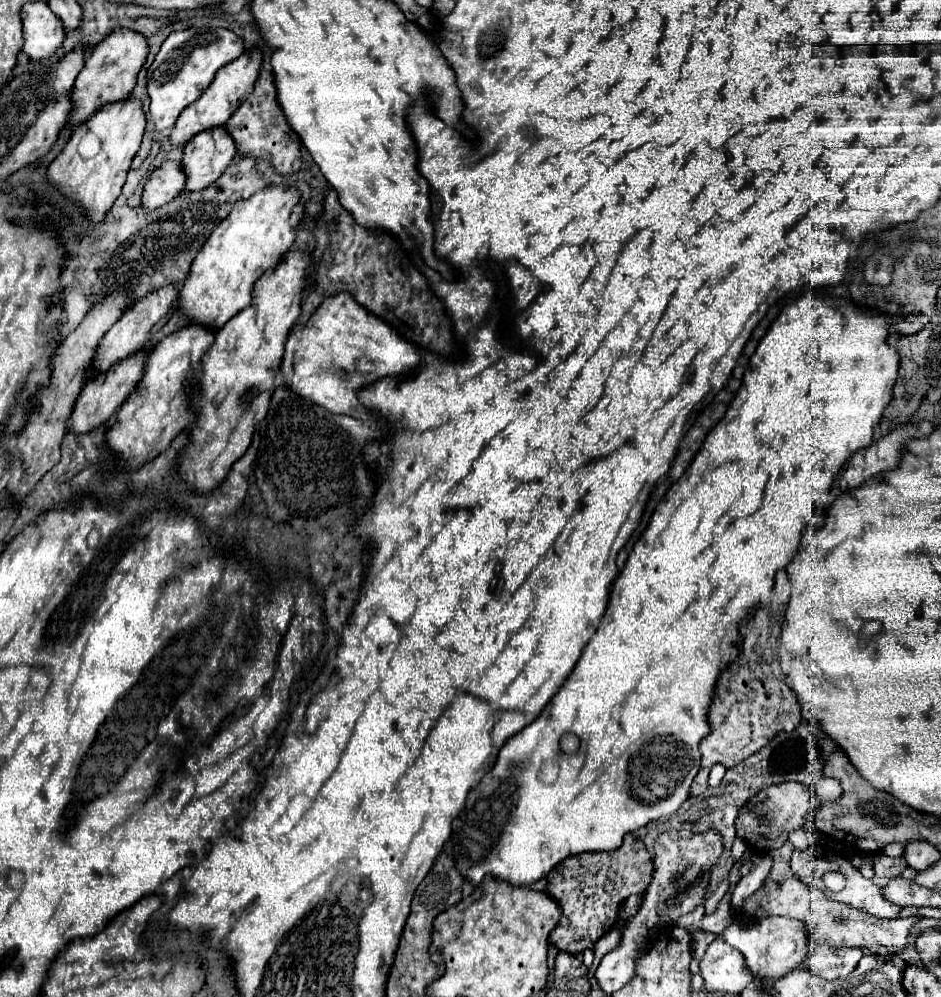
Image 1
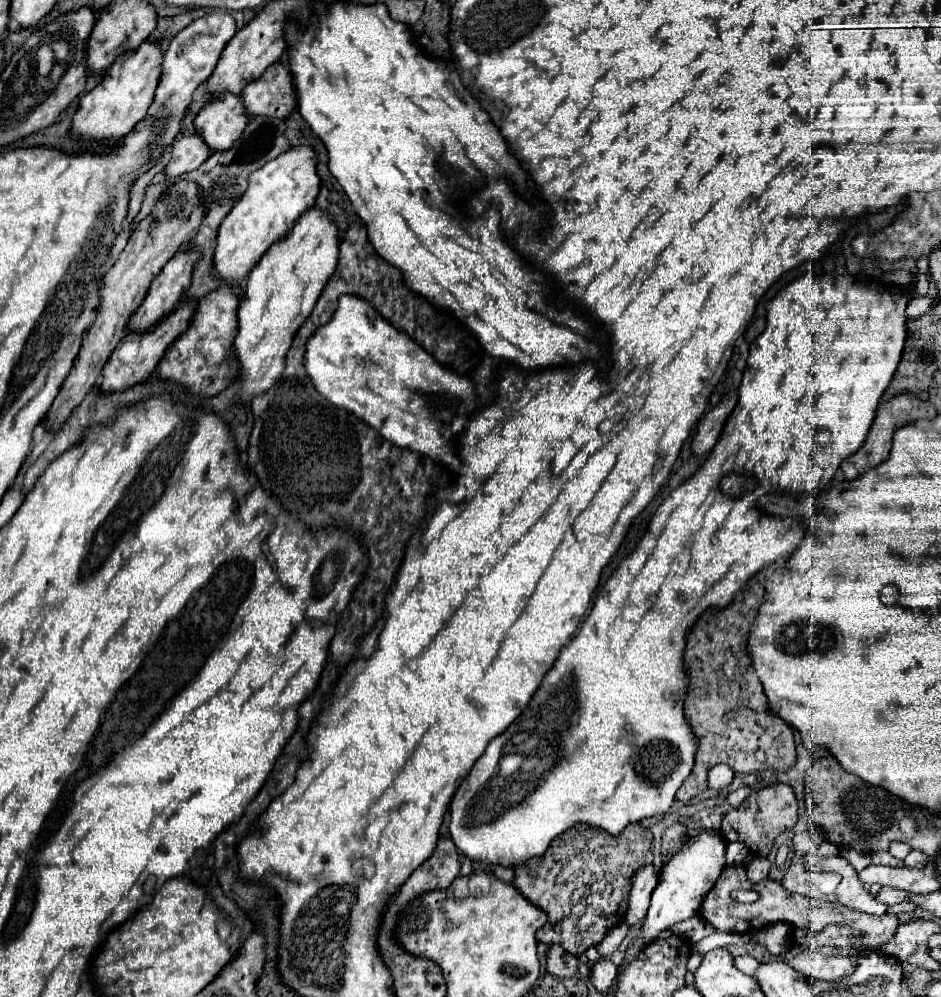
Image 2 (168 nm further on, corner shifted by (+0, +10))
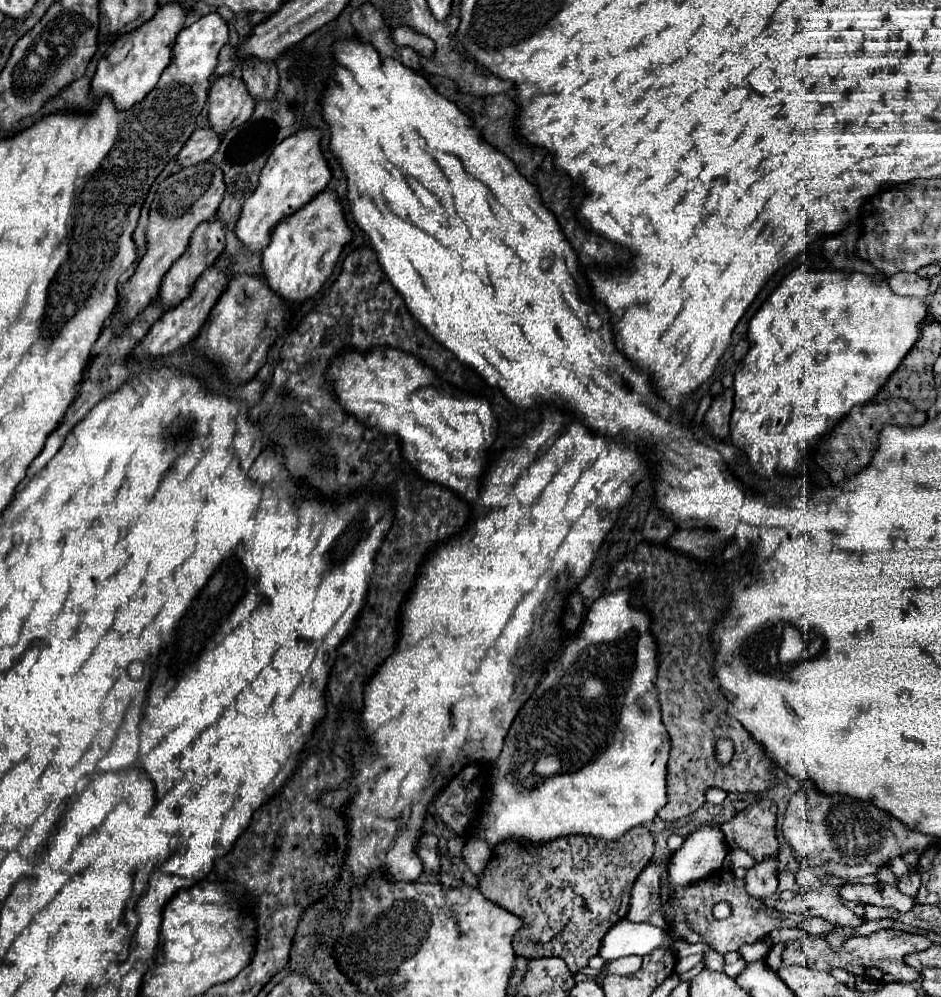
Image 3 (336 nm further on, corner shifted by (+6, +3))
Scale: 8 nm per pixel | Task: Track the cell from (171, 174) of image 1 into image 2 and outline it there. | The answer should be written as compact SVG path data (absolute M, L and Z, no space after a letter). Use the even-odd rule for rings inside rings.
M195 135L181 137L173 145L175 145L175 151L173 151L173 159L165 167L165 177L179 177L179 175L191 173L211 155L209 147L205 147L205 143Z

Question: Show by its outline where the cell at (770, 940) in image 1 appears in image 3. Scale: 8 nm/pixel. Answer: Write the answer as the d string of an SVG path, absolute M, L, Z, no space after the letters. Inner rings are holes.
M627 918L619 920L601 940L599 956L605 962L613 962L623 956L645 956L651 950L659 948L663 942L675 942L671 934L655 928L651 924L635 924Z

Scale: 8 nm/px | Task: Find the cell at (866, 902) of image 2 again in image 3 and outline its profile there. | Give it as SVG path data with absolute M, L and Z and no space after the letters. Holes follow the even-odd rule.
M823 886L821 892L809 892L809 894L797 894L789 902L779 900L775 906L779 912L797 912L797 914L809 914L809 916L819 916L833 926L847 926L847 928L857 928L863 924L863 918L857 918L847 906L843 906L839 888L833 886Z

